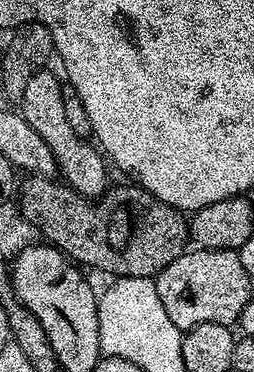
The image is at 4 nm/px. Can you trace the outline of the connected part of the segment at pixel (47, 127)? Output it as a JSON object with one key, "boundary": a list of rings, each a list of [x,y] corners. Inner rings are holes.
{"boundary":[[[51,69],[33,73],[33,77],[29,77],[29,85],[25,85],[25,93],[21,100],[21,114],[33,129],[37,129],[37,137],[41,137],[41,141],[45,141],[49,149],[53,149],[53,157],[67,186],[75,190],[76,195],[80,197],[98,197],[109,187],[108,164],[98,146],[78,136],[73,131],[72,125],[69,125],[62,101],[62,87],[60,76],[58,79]]]}

